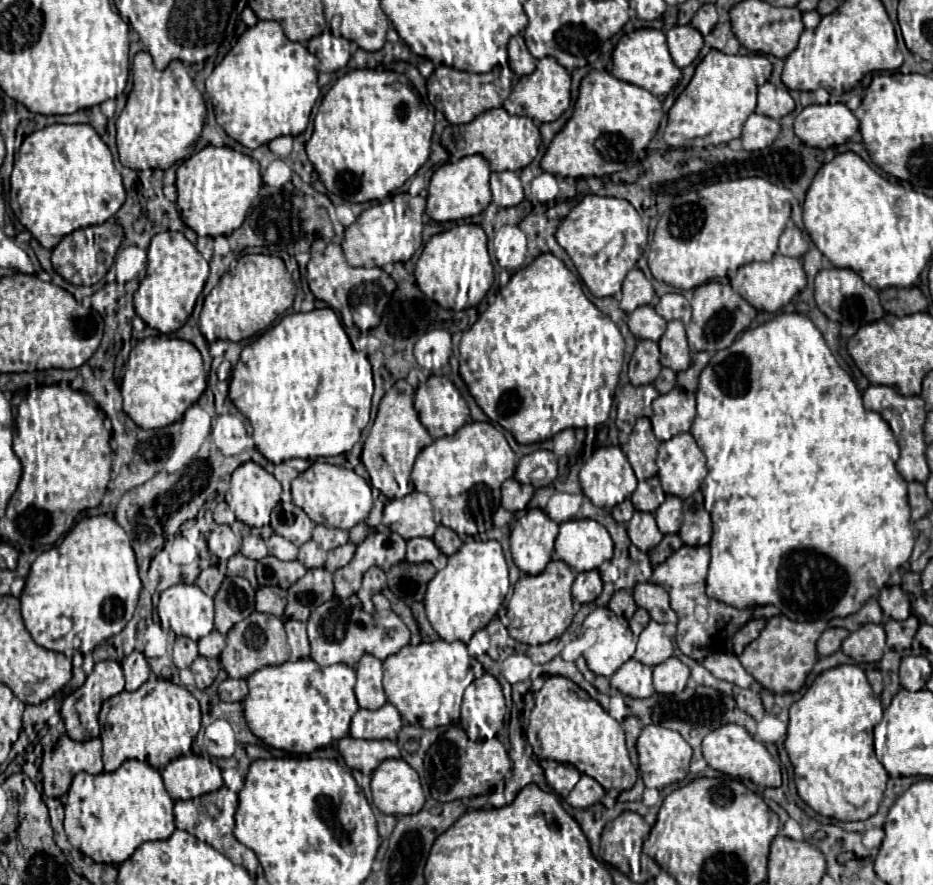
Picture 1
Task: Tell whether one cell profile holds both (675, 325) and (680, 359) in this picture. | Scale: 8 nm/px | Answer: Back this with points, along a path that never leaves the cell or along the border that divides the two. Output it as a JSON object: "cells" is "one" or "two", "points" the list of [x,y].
{"cells":"one","points":[[680,342]]}

